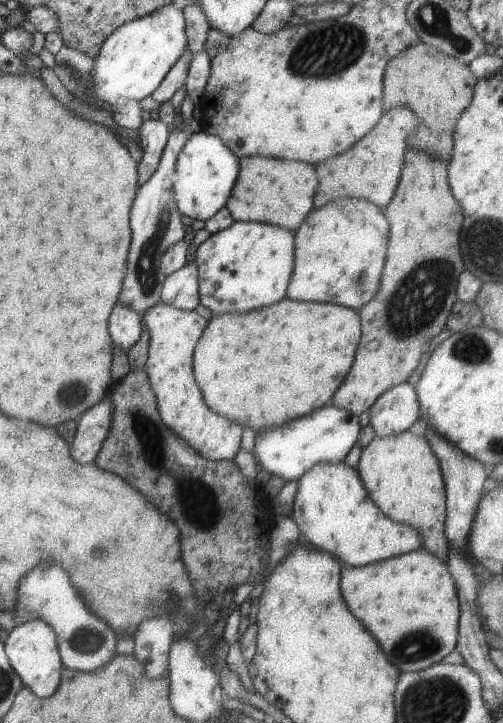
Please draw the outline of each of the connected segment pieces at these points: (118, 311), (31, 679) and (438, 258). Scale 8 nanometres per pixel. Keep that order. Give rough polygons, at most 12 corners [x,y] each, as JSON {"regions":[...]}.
{"regions":[[[125,304],[109,314],[109,337],[127,351],[141,336],[140,314]],[[43,620],[15,625],[4,652],[22,686],[47,698],[62,662]],[[408,148],[379,290],[328,404],[405,382],[458,304],[461,206]]]}

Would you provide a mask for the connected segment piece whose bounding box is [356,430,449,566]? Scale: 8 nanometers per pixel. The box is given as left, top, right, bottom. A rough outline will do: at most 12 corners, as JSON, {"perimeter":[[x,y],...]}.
{"perimeter":[[423,436],[373,438],[357,476],[445,566],[445,484]]}

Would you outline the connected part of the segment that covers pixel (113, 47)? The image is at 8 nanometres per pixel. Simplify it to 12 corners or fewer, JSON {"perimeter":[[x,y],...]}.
{"perimeter":[[171,3],[113,30],[89,90],[108,109],[149,96],[186,48]]}

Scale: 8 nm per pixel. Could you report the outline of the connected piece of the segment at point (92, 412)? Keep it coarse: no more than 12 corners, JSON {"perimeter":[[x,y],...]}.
{"perimeter":[[104,398],[76,420],[71,458],[94,461],[111,428]]}

